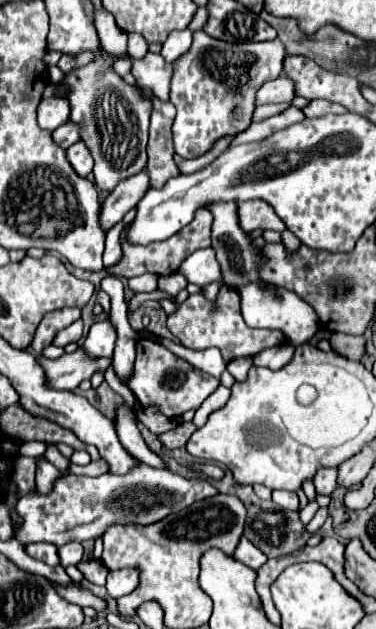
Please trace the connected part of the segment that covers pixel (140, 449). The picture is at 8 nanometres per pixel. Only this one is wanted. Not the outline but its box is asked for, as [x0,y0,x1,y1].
[115,404,165,468]

